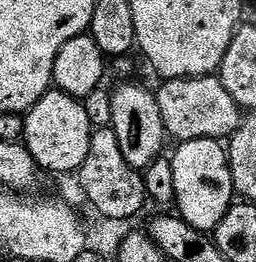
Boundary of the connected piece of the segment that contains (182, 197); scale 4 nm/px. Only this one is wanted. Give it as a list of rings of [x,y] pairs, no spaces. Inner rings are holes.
[[[191,139],[180,142],[176,148],[171,153],[176,212],[184,221],[191,223],[191,227],[212,234],[235,204],[226,146],[215,139]]]

